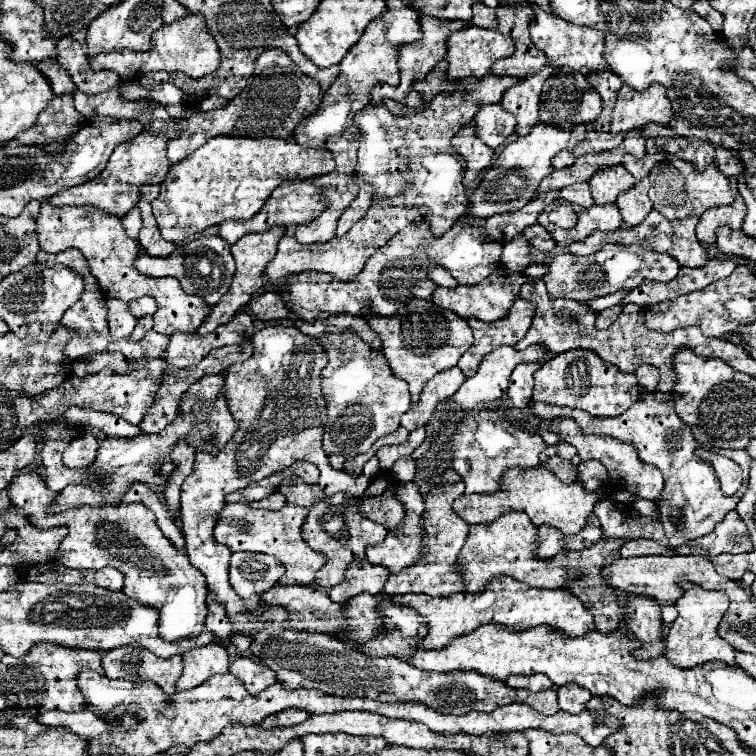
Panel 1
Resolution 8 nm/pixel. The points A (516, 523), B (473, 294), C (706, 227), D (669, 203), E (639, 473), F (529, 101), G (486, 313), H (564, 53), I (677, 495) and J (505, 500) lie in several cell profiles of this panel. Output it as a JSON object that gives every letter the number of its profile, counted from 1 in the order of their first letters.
{"A":1,"B":2,"C":3,"D":4,"E":5,"F":6,"G":2,"H":7,"I":8,"J":9}

